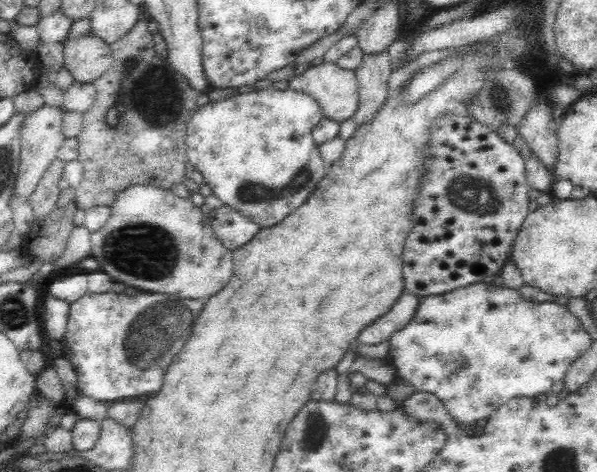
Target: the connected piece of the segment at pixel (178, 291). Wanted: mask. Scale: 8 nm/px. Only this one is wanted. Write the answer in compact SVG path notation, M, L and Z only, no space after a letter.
M138 184L127 186L124 191L118 194L114 203L109 205L111 207L111 214L106 222L106 225L95 231L91 235L91 257L95 258L102 271L106 272L116 282L125 283L125 285L132 285L137 289L146 289L146 291L154 291L154 293L172 293L184 299L207 299L214 293L218 293L222 287L226 287L226 283L230 281L233 274L234 258L232 251L228 251L222 242L214 234L210 220L207 215L204 215L200 210L200 206L194 205L191 200L182 199L169 189L160 188L154 184Z

